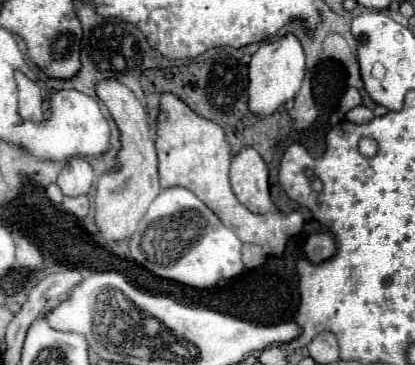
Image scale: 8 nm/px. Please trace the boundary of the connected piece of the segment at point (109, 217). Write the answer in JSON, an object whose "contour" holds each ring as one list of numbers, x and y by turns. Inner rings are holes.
{"contour":[[105,79,95,87,97,97,109,109,121,139,121,149,117,153,117,165,97,179,97,195,95,195,95,223,105,239,119,241,129,239,131,233,137,231,139,219,145,215,147,207,153,203,155,195,161,191,157,177,157,155,155,145,149,133,147,117,143,105,137,101,131,89,121,85,119,81]]}

